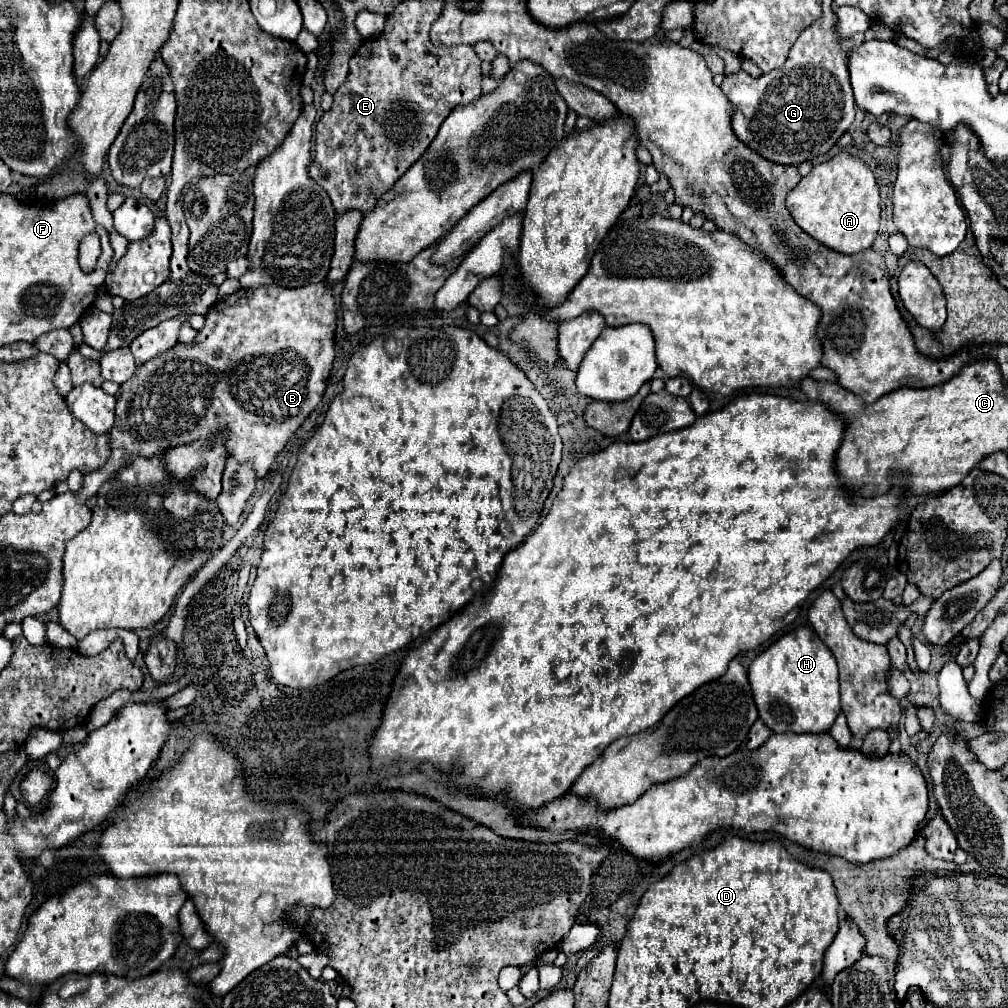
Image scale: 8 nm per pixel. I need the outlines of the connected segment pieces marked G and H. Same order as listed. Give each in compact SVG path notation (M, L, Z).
M824 10L822 18L818 18L812 26L808 26L800 34L782 68L776 68L758 78L750 76L744 70L736 74L726 74L720 90L732 102L732 130L736 138L744 142L748 148L752 148L754 152L758 152L762 158L778 164L798 166L810 160L810 156L816 158L820 154L826 154L854 122L854 110L852 110L854 94L852 94L850 74L848 74L848 54L862 42L864 42L864 34L840 38L836 30L834 12Z
M808 626L784 634L758 654L748 668L748 682L758 716L772 732L828 732L840 712L836 660Z

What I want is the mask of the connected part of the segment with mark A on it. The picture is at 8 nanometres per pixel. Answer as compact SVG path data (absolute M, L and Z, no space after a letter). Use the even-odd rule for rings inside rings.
M848 152L836 154L804 176L786 196L786 208L798 226L824 246L852 254L872 246L880 222L880 192L870 168Z

